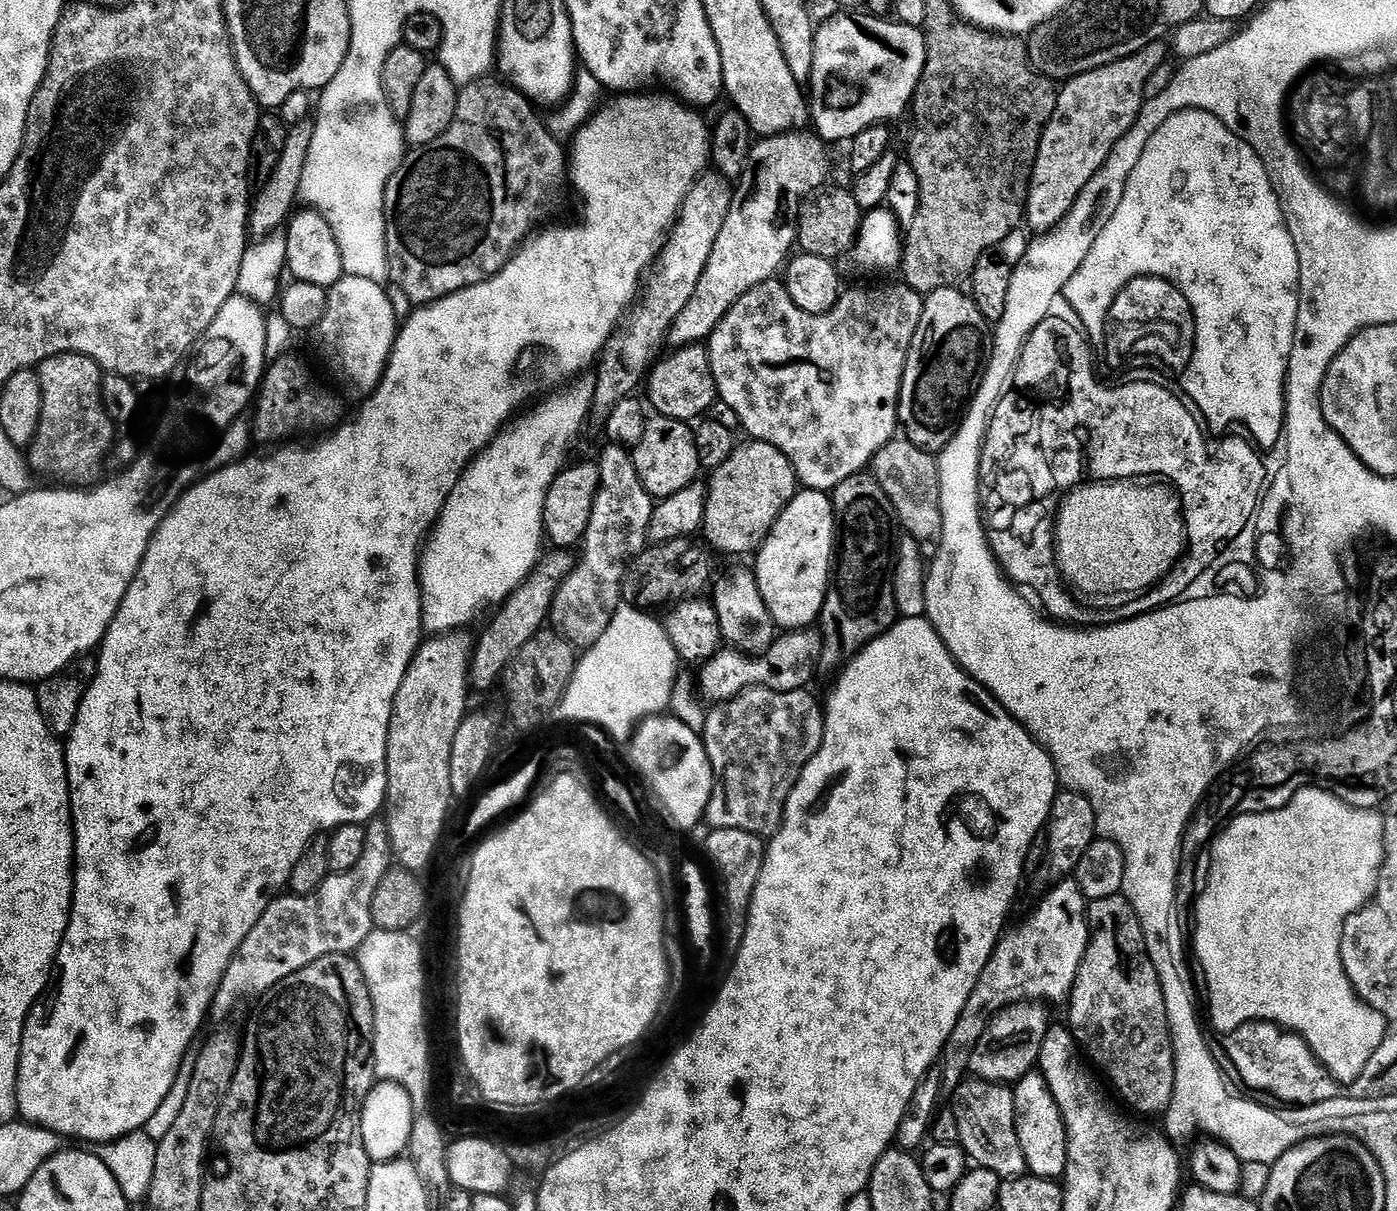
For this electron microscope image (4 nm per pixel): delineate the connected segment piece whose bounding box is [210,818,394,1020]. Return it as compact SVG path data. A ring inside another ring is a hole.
M376 818L367 825L366 850L354 865L354 870L329 874L326 882L318 886L312 896L280 894L269 903L268 909L258 918L254 930L246 934L242 946L233 956L230 966L224 971L222 982L212 999L211 1015L224 1020L236 1004L251 996L263 997L271 992L278 982L298 974L310 962L326 958L330 954L352 954L362 946L362 942L374 931L372 903L374 894L394 867L392 843L388 837L388 825Z

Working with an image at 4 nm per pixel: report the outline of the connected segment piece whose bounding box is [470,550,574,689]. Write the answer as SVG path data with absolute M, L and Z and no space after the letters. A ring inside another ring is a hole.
M568 550L545 551L537 560L535 568L524 580L518 591L499 605L496 617L488 624L488 629L475 641L470 665L470 684L473 689L490 688L503 677L513 657L525 648L534 637L541 635L543 624L550 620L552 603L560 583L572 573L574 556Z

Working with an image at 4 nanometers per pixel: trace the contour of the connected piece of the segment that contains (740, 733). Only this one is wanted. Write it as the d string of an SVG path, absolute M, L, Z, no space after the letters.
M747 688L744 692L739 692L733 700L726 700L715 705L713 712L709 711L705 715L705 728L702 733L704 741L704 749L710 758L710 766L712 767L712 797L708 803L706 813L706 824L709 829L713 828L741 828L747 832L752 832L761 838L771 838L776 835L780 824L784 820L784 807L790 798L790 794L794 790L794 786L798 782L798 778L802 774L802 770L810 762L810 758L816 756L817 750L822 746L822 738L824 737L824 710L821 701L816 701L814 697L804 688L795 688L789 692L779 692L773 688Z

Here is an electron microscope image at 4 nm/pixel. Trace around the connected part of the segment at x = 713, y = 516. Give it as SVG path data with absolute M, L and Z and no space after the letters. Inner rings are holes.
M751 438L745 441L745 444L744 441L737 443L730 458L714 469L712 481L706 484L708 501L704 507L702 533L720 552L739 544L744 552L759 552L774 522L778 522L782 510L786 510L798 491L796 471L782 450L770 446L770 442Z

